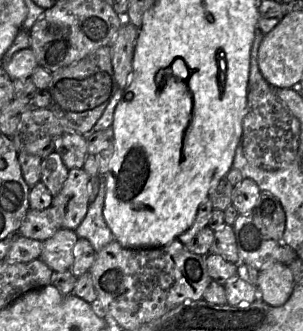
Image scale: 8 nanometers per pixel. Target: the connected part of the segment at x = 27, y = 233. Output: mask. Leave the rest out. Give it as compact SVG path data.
M51 206L43 210L29 210L18 233L27 238L45 240L53 237L62 228L56 209Z

